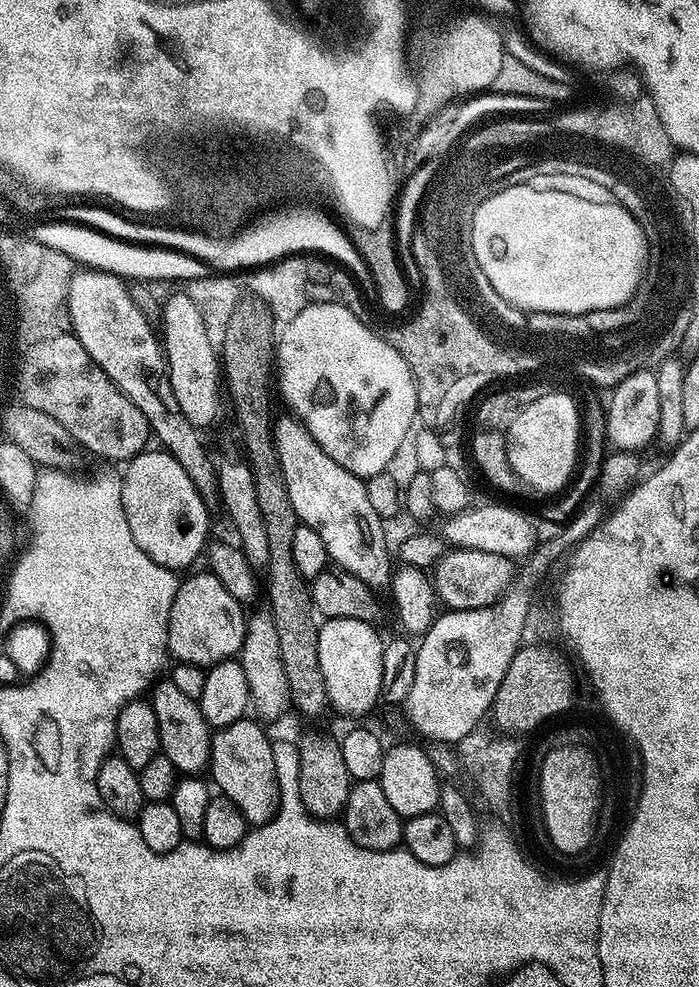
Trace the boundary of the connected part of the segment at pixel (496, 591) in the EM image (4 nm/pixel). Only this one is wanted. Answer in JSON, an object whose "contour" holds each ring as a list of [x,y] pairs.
{"contour":[[[453,547],[440,557],[430,575],[432,585],[436,587],[437,601],[445,609],[466,611],[490,606],[498,600],[511,581],[513,569],[513,561],[504,556],[486,553],[483,550]]]}

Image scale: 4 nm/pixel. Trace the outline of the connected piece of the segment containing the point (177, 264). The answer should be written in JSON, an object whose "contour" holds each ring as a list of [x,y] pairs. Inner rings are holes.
{"contour":[[[56,218],[56,228],[44,228],[40,225],[40,232],[30,232],[33,240],[49,247],[53,254],[61,252],[72,260],[77,260],[77,265],[88,270],[108,272],[112,276],[118,276],[125,281],[132,280],[181,280],[187,282],[192,279],[206,278],[210,274],[209,265],[203,260],[197,260],[189,256],[187,252],[177,252],[174,248],[163,246],[149,246],[147,244],[135,244],[133,248],[126,247],[126,242],[116,244],[116,240],[104,240],[104,236],[96,236],[96,231],[90,229],[84,232],[84,224],[76,228],[63,228],[62,220]]]}

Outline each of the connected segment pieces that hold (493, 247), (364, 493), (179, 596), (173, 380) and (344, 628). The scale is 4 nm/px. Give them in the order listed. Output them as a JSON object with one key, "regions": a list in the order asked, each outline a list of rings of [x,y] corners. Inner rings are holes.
{"regions":[[[[525,182],[513,183],[501,192],[494,192],[474,214],[472,223],[472,238],[474,255],[478,258],[478,265],[482,266],[482,274],[490,278],[490,286],[506,298],[508,304],[515,304],[525,313],[557,312],[562,315],[578,316],[584,312],[606,310],[628,303],[636,288],[639,287],[646,269],[646,245],[642,229],[638,221],[617,202],[588,201],[570,193],[560,193],[554,190],[532,190]]],[[[287,414],[288,416],[275,417],[272,426],[272,441],[276,447],[276,453],[280,459],[280,465],[282,466],[282,478],[286,478],[286,490],[290,494],[290,506],[294,506],[294,514],[296,515],[297,521],[303,527],[314,530],[314,534],[318,534],[322,538],[322,546],[326,546],[326,554],[328,555],[329,561],[335,567],[342,568],[346,572],[350,572],[355,576],[362,577],[365,581],[370,583],[375,588],[382,587],[381,585],[387,585],[392,579],[394,571],[393,563],[388,562],[388,556],[390,560],[390,546],[388,550],[388,544],[384,541],[384,524],[385,521],[376,513],[374,506],[370,506],[370,494],[368,493],[368,485],[361,477],[350,474],[350,470],[346,470],[342,466],[338,466],[338,462],[334,462],[334,458],[330,458],[330,454],[326,454],[322,450],[322,446],[318,446],[318,442],[314,442],[314,438],[308,433],[308,428],[299,420],[295,415]]],[[[210,571],[197,572],[190,576],[189,580],[186,580],[186,578],[180,580],[180,588],[174,594],[174,606],[170,606],[170,618],[168,619],[168,651],[173,657],[176,655],[175,659],[179,661],[179,663],[197,664],[199,668],[207,670],[211,668],[213,664],[221,664],[223,660],[231,660],[239,653],[243,646],[245,636],[246,613],[244,614],[244,612],[246,612],[246,608],[245,605],[240,604],[230,596],[226,587],[222,586],[222,582],[220,582],[216,576],[212,575]]],[[[180,290],[176,292],[164,304],[164,309],[160,312],[160,324],[158,320],[158,328],[162,333],[162,347],[164,350],[164,359],[166,361],[166,371],[168,373],[168,381],[174,390],[174,399],[178,401],[178,406],[182,410],[182,414],[186,414],[186,418],[198,430],[205,430],[216,420],[216,415],[220,412],[220,396],[222,400],[222,361],[218,355],[218,351],[214,346],[210,346],[210,338],[206,334],[207,324],[203,322],[202,311],[190,298],[187,291]]],[[[354,618],[325,619],[323,623],[319,625],[318,662],[322,666],[322,678],[326,678],[328,703],[348,716],[360,716],[370,711],[376,703],[381,703],[385,641],[380,640],[373,625]]]]}

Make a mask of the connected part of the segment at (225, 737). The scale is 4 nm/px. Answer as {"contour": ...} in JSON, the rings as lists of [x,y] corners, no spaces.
{"contour":[[[251,718],[234,722],[225,728],[217,728],[212,732],[212,745],[208,768],[212,776],[210,780],[218,787],[219,795],[230,798],[238,810],[242,810],[249,825],[265,824],[274,818],[280,805],[278,790],[278,774],[274,774],[273,741],[255,724]]]}

